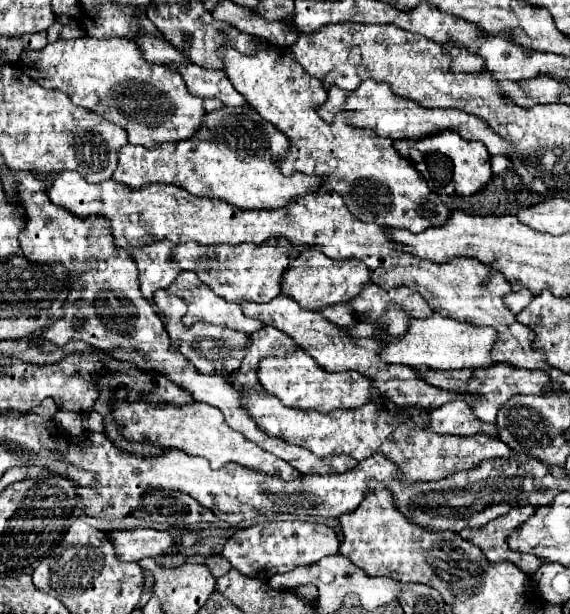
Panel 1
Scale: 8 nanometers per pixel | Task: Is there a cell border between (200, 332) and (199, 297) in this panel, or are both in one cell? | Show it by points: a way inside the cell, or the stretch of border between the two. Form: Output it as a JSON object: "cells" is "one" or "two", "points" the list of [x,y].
{"cells":"two","points":[[182,317],[184,325],[187,326],[192,326],[197,322],[206,322],[233,329],[234,331],[245,333],[245,336],[249,336]]}

